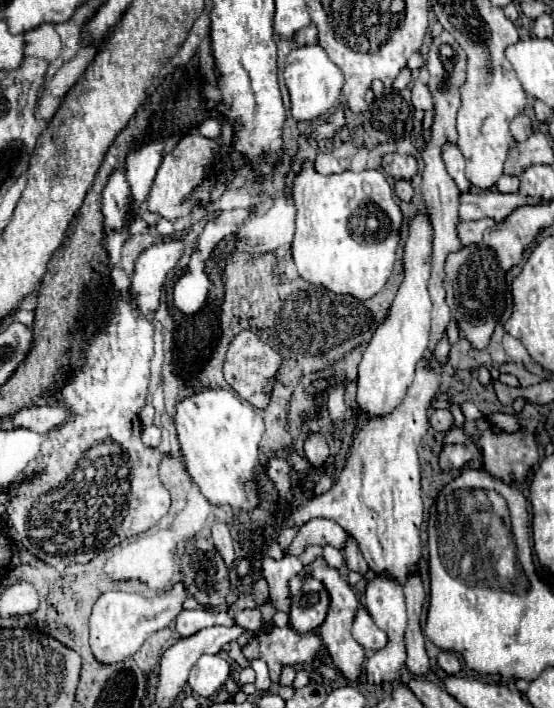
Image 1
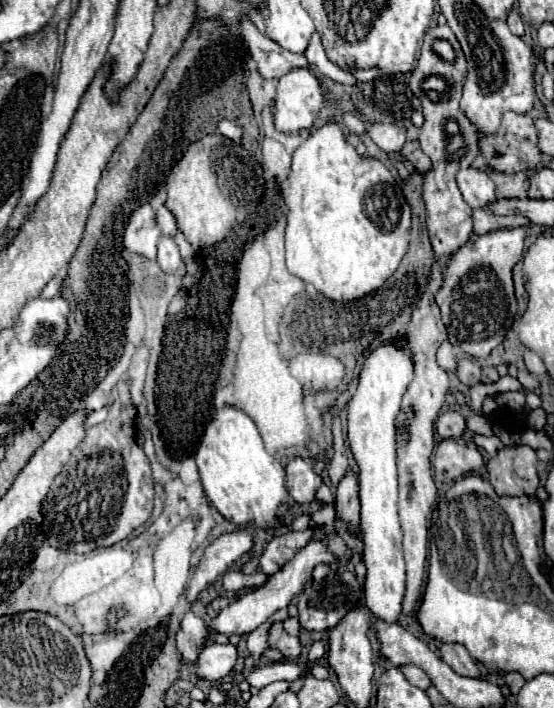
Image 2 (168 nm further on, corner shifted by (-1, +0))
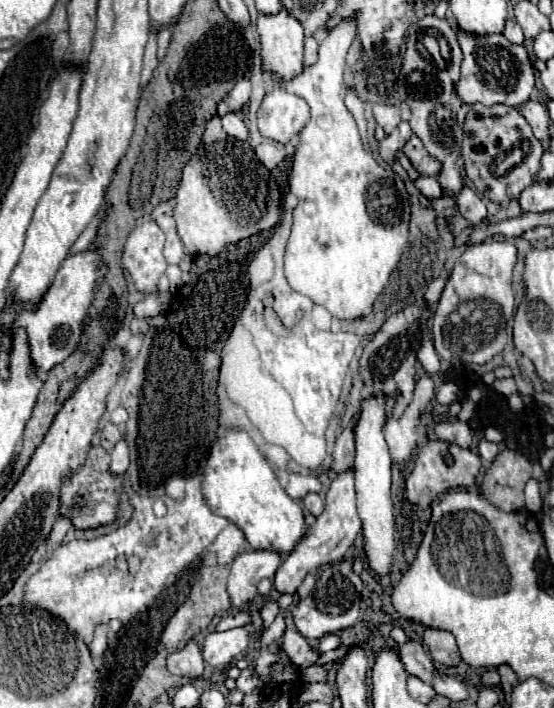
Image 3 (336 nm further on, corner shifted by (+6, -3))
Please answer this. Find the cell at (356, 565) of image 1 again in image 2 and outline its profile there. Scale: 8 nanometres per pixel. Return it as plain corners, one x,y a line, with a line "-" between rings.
346,474
336,488
336,512
346,524
348,532
360,534
360,502
358,502
358,482
354,474

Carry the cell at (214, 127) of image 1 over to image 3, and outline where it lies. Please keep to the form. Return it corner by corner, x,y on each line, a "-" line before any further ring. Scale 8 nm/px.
227,113
223,117
223,129
225,129
225,133
229,133
231,137
237,137
241,141
245,141
249,135
247,127
243,123
243,117
239,113

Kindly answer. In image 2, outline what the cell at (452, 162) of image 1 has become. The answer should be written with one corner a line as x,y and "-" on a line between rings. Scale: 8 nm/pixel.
466,168
456,174
458,188
464,196
464,200
470,204
470,208
486,208
488,202
496,198
494,194
494,182
490,176
478,168

